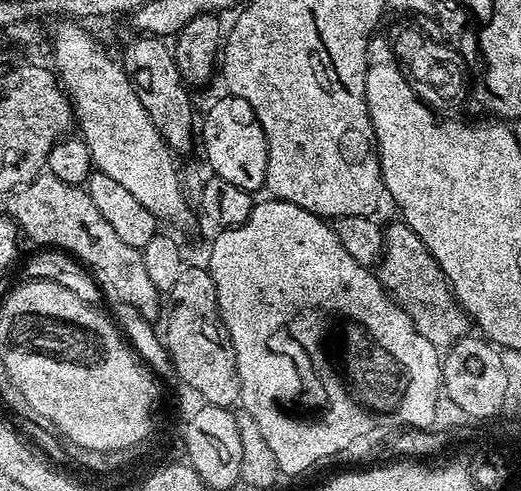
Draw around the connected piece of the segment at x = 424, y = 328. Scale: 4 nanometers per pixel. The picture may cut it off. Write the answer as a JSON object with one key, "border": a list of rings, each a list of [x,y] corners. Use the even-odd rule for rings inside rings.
{"border":[[[396,221],[396,223],[391,223],[385,227],[383,231],[383,257],[377,264],[377,274],[379,284],[387,290],[387,294],[399,306],[405,309],[405,313],[413,321],[417,333],[421,333],[421,337],[425,337],[425,341],[429,341],[434,347],[446,349],[452,347],[459,339],[468,338],[470,331],[467,330],[472,330],[473,327],[470,315],[457,301],[441,265],[437,265],[437,261],[421,241],[421,237],[417,237],[417,233],[413,233],[413,229],[409,229],[407,223]]]}

